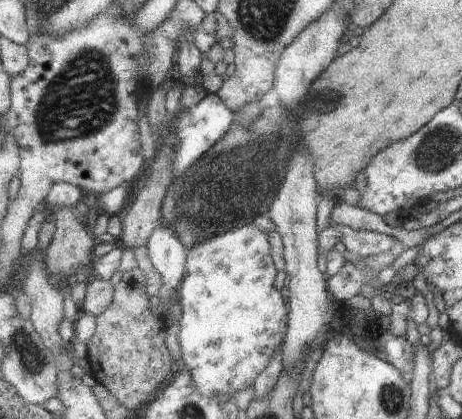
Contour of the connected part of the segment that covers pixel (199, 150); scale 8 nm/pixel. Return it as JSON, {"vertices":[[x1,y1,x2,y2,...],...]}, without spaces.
{"vertices":[[216,93,207,94,198,104,192,106,178,117,176,127,177,143,175,144,175,179,179,181,183,173,193,163,196,163,214,144,217,144,231,125,236,121,237,115,233,112]]}

